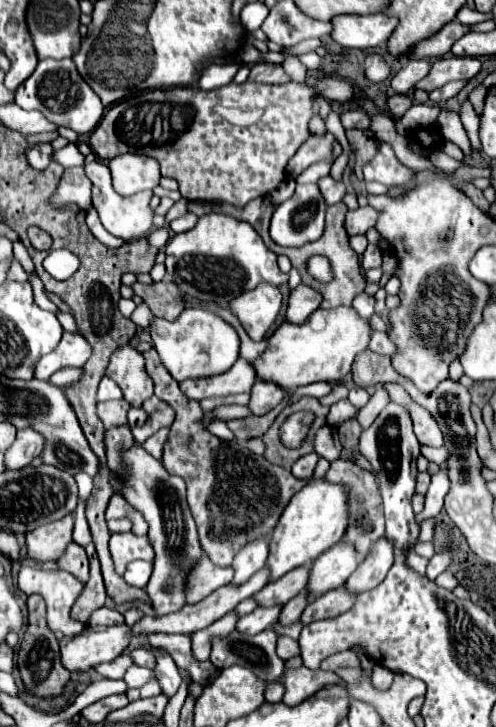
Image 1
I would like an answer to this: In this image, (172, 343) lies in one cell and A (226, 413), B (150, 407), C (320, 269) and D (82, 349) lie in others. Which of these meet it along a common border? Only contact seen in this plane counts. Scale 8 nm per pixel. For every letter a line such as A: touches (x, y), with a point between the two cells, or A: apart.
A: apart
B: apart
C: apart
D: apart

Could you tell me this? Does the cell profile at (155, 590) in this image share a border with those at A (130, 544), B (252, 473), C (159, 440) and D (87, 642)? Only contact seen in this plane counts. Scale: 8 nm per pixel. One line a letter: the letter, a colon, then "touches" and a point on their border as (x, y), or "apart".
A: touches (152, 546)
B: touches (187, 503)
C: touches (150, 454)
D: apart

